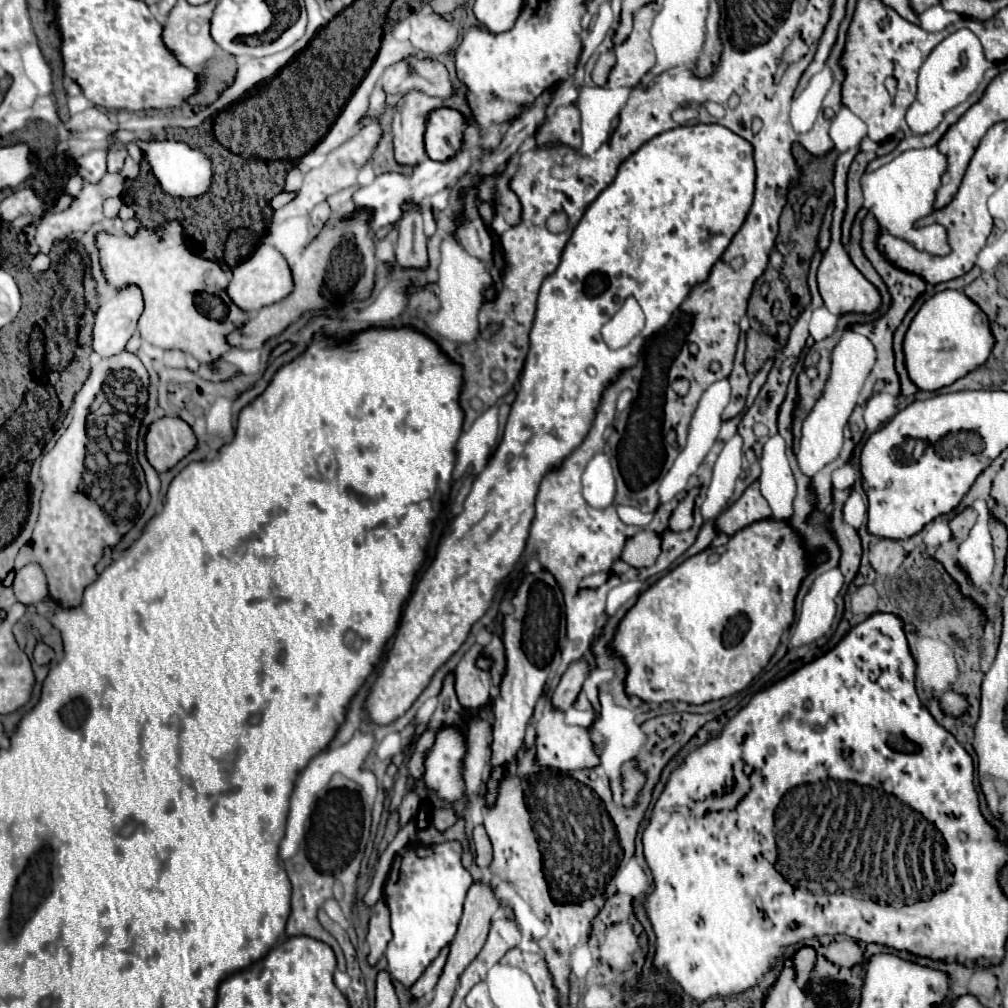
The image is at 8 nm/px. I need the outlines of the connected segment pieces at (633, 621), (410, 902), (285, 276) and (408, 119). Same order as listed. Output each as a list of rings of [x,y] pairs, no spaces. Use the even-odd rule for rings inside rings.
[[[761,520],[739,530],[727,544],[717,548],[719,560],[709,562],[711,548],[707,548],[649,586],[621,618],[609,644],[611,656],[621,658],[627,666],[627,696],[655,704],[705,704],[743,690],[765,668],[779,646],[781,634],[793,622],[793,600],[809,568],[797,540],[799,536],[785,522]]]
[[[443,842],[427,848],[407,846],[393,860],[383,890],[385,902],[391,910],[393,932],[393,940],[387,946],[387,958],[391,976],[405,988],[419,980],[419,976],[457,932],[463,900],[469,886],[473,884],[471,874],[461,864],[461,854],[463,846],[459,842]],[[441,908],[445,910],[441,912]]]
[[[261,244],[247,262],[233,268],[233,278],[227,286],[229,298],[245,312],[257,312],[261,306],[275,304],[281,298],[285,298],[291,290],[293,290],[293,278],[285,258],[267,244]]]
[[[415,90],[407,92],[399,100],[391,124],[397,164],[415,168],[421,160],[427,158],[423,150],[423,132],[425,120],[433,108],[435,108],[433,98]]]

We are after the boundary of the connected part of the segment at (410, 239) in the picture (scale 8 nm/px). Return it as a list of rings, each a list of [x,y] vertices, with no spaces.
[[[405,202],[403,216],[397,222],[399,228],[399,242],[395,250],[395,258],[399,266],[415,266],[425,268],[427,266],[427,236],[423,232],[423,218],[421,218],[421,206],[413,202]]]

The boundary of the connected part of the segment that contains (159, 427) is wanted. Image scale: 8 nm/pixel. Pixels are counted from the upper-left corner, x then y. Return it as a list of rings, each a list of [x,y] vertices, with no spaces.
[[[175,416],[155,420],[145,434],[145,456],[157,472],[175,466],[195,448],[197,440],[187,422]]]

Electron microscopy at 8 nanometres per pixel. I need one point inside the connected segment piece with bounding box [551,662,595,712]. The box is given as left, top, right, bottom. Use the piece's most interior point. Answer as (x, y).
(564, 696)

